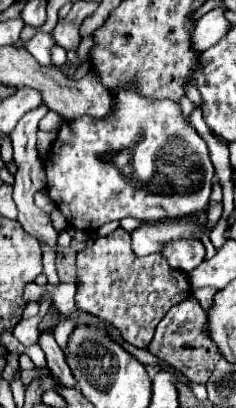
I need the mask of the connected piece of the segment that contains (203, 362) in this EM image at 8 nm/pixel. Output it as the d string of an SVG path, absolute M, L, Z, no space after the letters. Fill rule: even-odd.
M188 296L188 300L182 300L178 306L172 306L168 310L168 314L156 326L156 334L148 350L150 354L170 362L176 370L194 382L206 382L212 374L212 368L216 366L216 360L220 358L216 342L208 338L208 314L202 310L200 302L194 296Z

